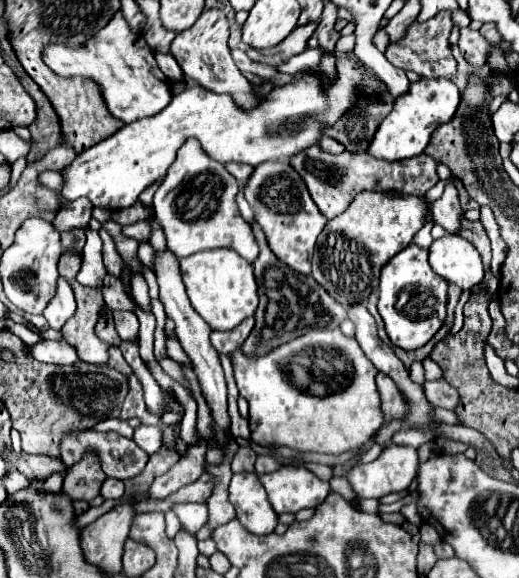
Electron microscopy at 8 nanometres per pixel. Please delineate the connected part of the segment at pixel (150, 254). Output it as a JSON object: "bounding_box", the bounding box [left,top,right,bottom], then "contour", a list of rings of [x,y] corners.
{"bounding_box":[137,242,155,270],"contour":[[[144,242],[139,245],[137,256],[145,266],[149,266],[153,270],[153,258],[154,258],[155,250],[151,246],[150,242]]]}

